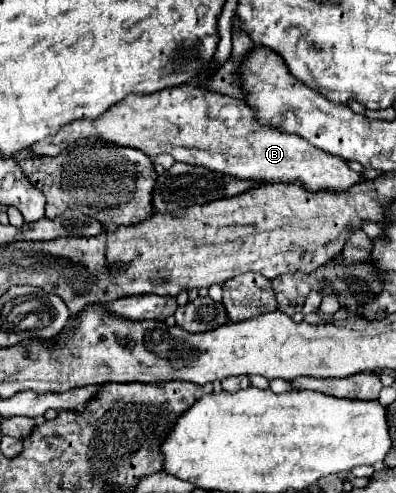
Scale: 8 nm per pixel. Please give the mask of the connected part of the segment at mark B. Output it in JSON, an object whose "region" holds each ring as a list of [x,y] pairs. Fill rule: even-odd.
{"region":[[[177,85],[165,89],[165,93],[145,95],[129,95],[125,101],[119,101],[103,113],[97,121],[73,121],[61,129],[61,133],[47,137],[41,145],[35,145],[33,151],[37,155],[53,157],[61,153],[65,147],[75,143],[79,137],[97,135],[103,141],[117,143],[121,147],[133,147],[143,151],[149,157],[167,153],[175,161],[201,165],[211,171],[219,171],[223,175],[231,175],[237,179],[253,179],[253,181],[297,181],[305,189],[333,189],[345,191],[359,181],[359,173],[351,171],[347,163],[329,155],[299,135],[283,133],[273,125],[261,125],[257,121],[255,111],[241,99],[211,93],[203,87],[193,85]],[[223,105],[237,105],[241,111],[241,119],[235,127],[227,127],[219,119],[219,109]]]}

